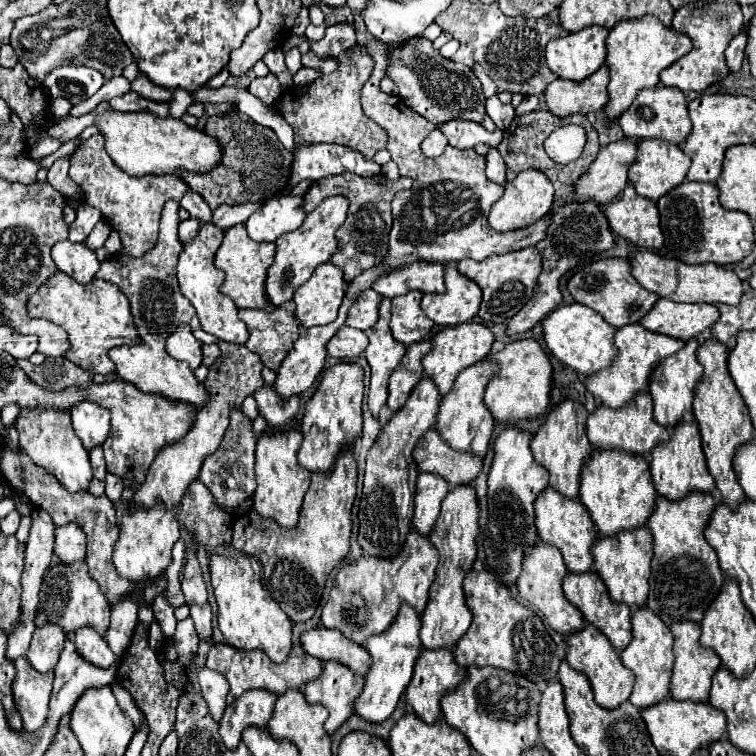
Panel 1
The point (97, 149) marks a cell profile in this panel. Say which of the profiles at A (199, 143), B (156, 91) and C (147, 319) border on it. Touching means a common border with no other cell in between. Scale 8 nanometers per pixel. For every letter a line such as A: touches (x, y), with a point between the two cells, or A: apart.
A: touches (125, 171)
B: apart
C: touches (157, 235)

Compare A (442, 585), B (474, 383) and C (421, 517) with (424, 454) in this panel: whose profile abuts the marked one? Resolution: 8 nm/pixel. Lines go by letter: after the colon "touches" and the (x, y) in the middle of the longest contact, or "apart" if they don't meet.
A: touches (461, 483)
B: touches (455, 447)
C: touches (438, 475)

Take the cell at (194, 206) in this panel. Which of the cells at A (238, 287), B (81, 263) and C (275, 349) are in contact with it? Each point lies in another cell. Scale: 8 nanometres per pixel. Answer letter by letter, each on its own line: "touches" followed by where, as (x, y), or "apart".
A: touches (224, 273)
B: apart
C: touches (245, 324)

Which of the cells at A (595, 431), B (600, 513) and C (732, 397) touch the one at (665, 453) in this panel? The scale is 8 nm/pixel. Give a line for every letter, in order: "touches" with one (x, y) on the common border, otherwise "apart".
A: touches (662, 442)
B: touches (652, 479)
C: touches (704, 454)

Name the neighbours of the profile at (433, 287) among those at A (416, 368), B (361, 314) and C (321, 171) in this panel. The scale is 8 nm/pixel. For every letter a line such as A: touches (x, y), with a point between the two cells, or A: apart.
A: apart
B: touches (377, 292)
C: apart

